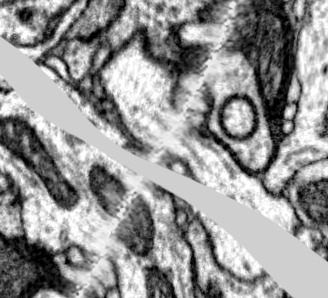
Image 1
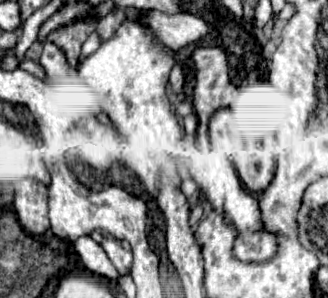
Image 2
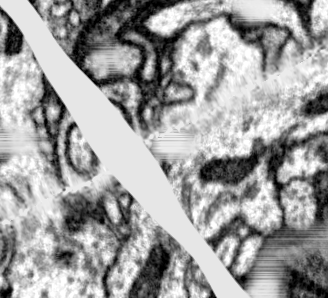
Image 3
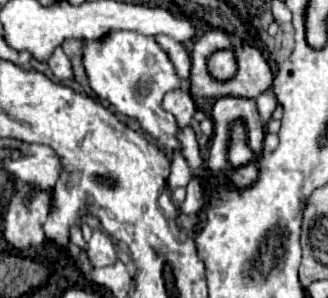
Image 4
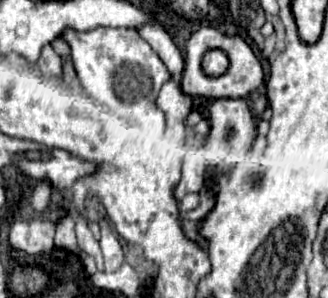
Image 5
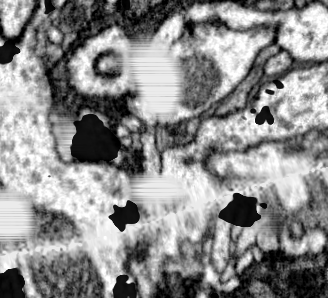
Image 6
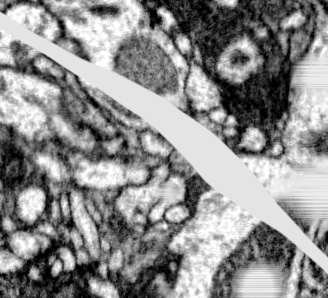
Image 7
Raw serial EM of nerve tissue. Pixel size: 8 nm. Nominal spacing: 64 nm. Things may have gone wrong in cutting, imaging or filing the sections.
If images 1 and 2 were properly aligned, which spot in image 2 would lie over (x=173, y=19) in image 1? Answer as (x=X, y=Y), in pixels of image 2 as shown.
(x=162, y=13)

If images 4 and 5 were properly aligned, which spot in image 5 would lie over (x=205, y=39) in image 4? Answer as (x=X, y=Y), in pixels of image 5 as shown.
(x=196, y=36)

